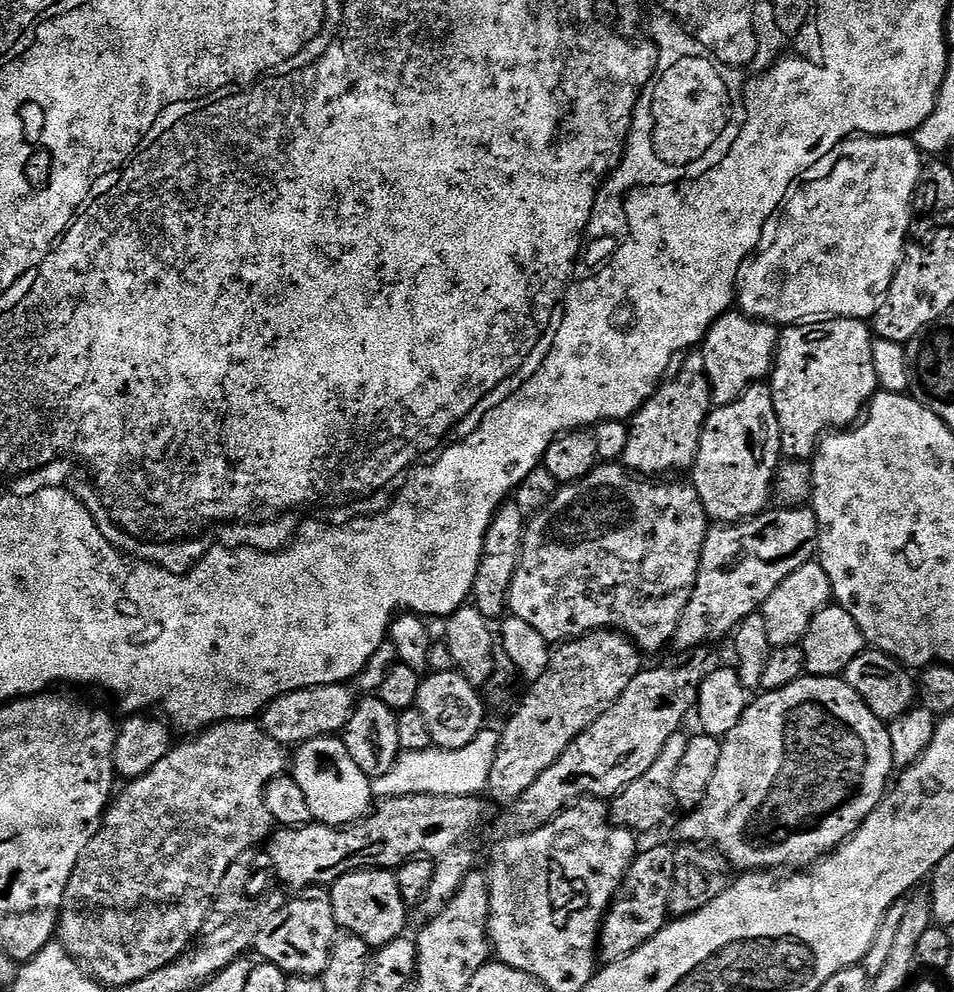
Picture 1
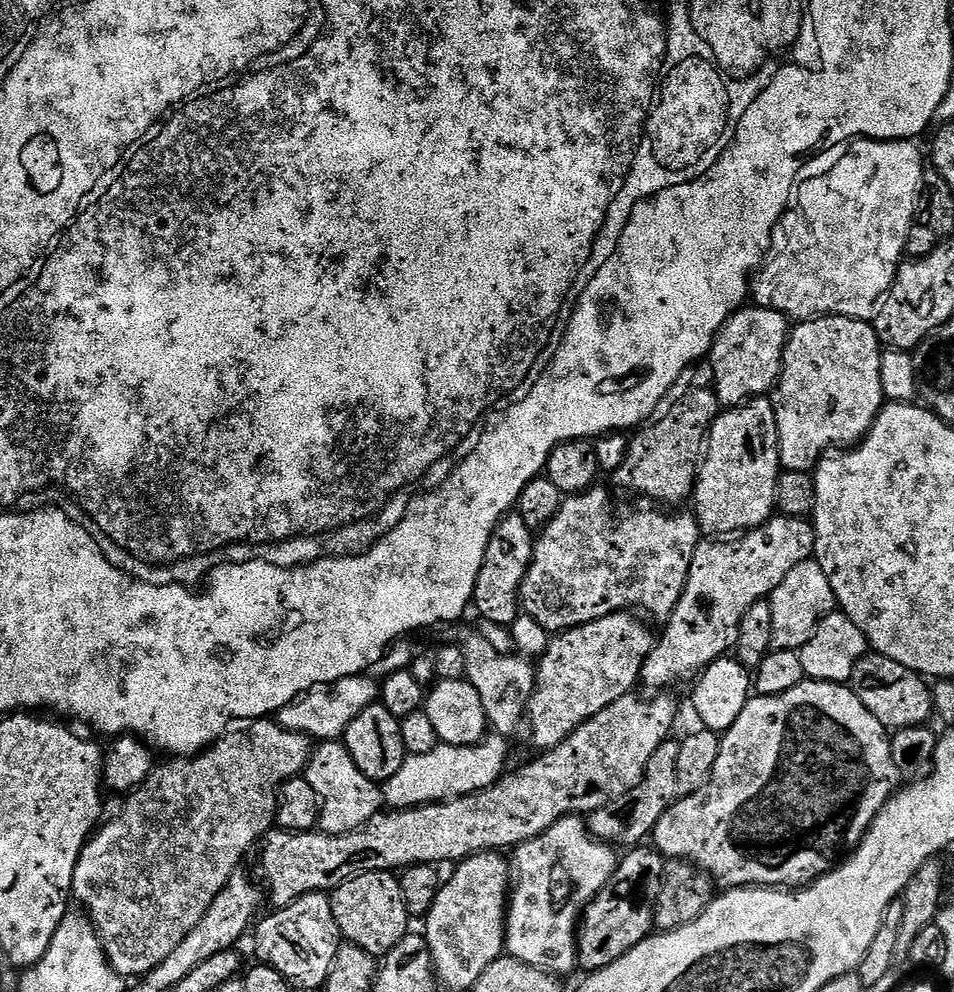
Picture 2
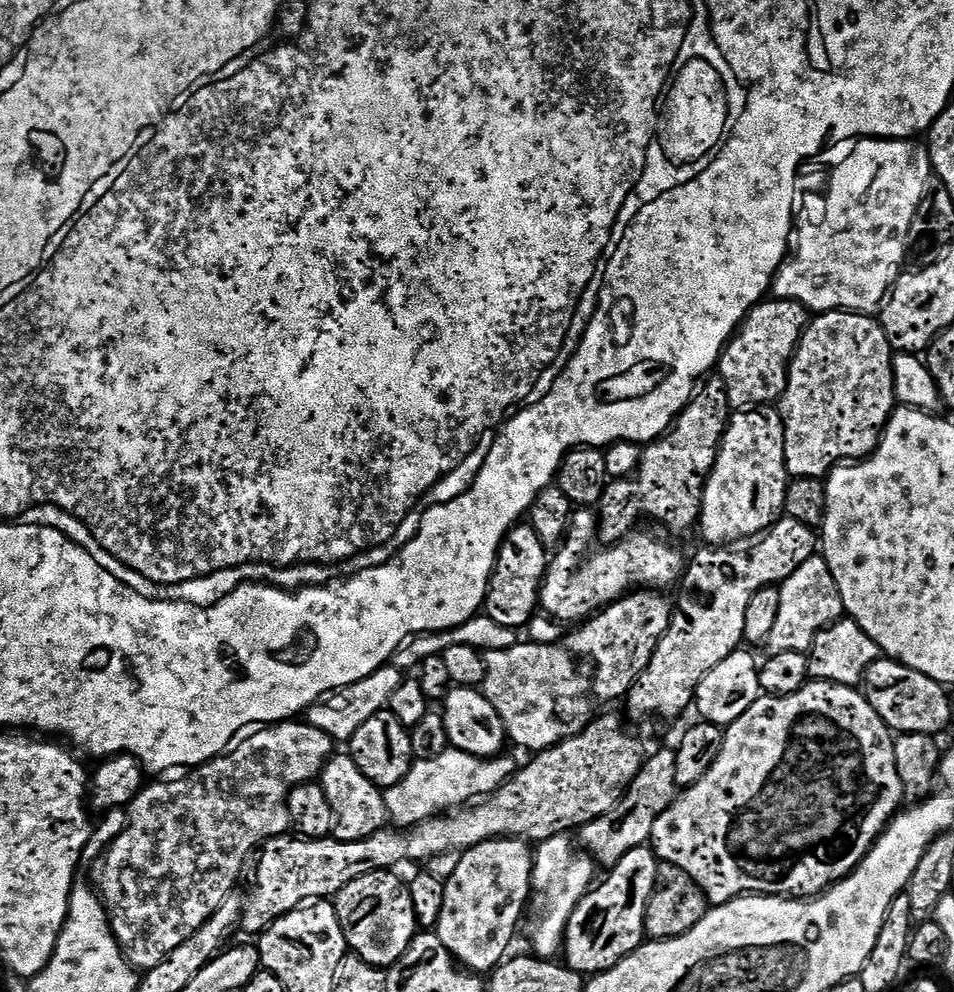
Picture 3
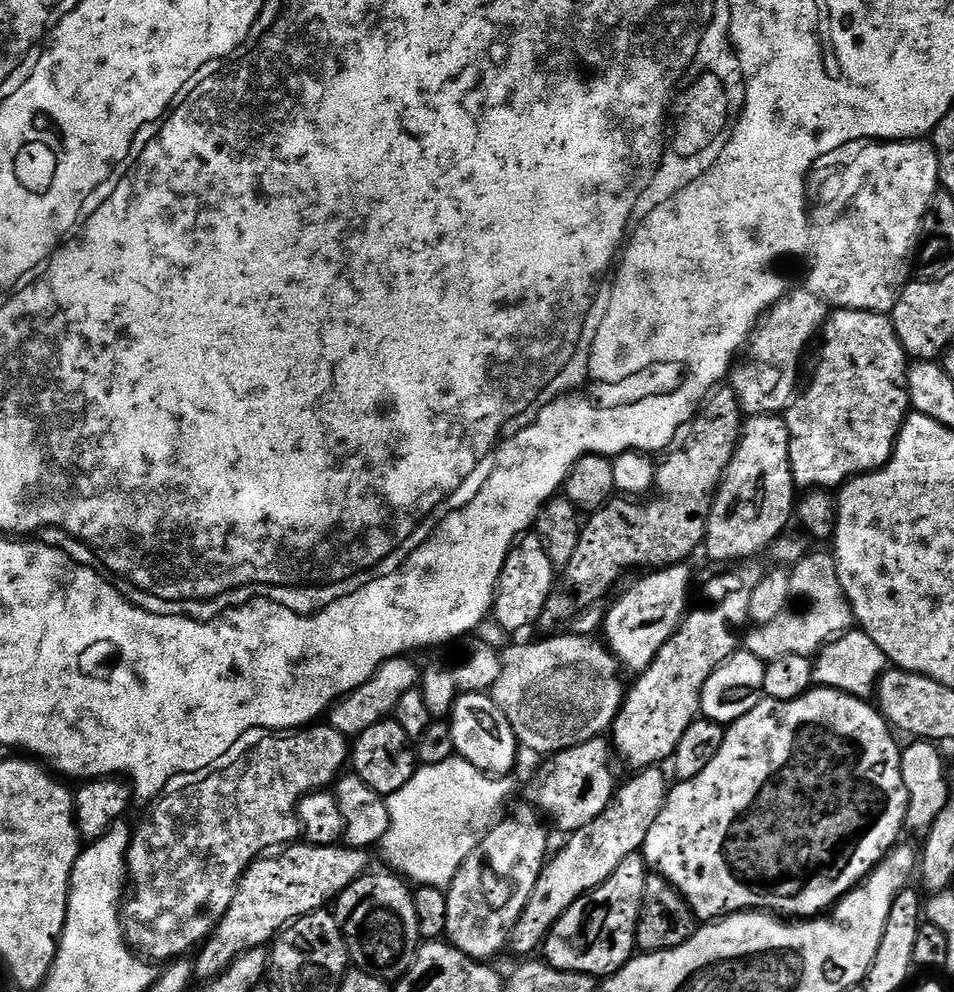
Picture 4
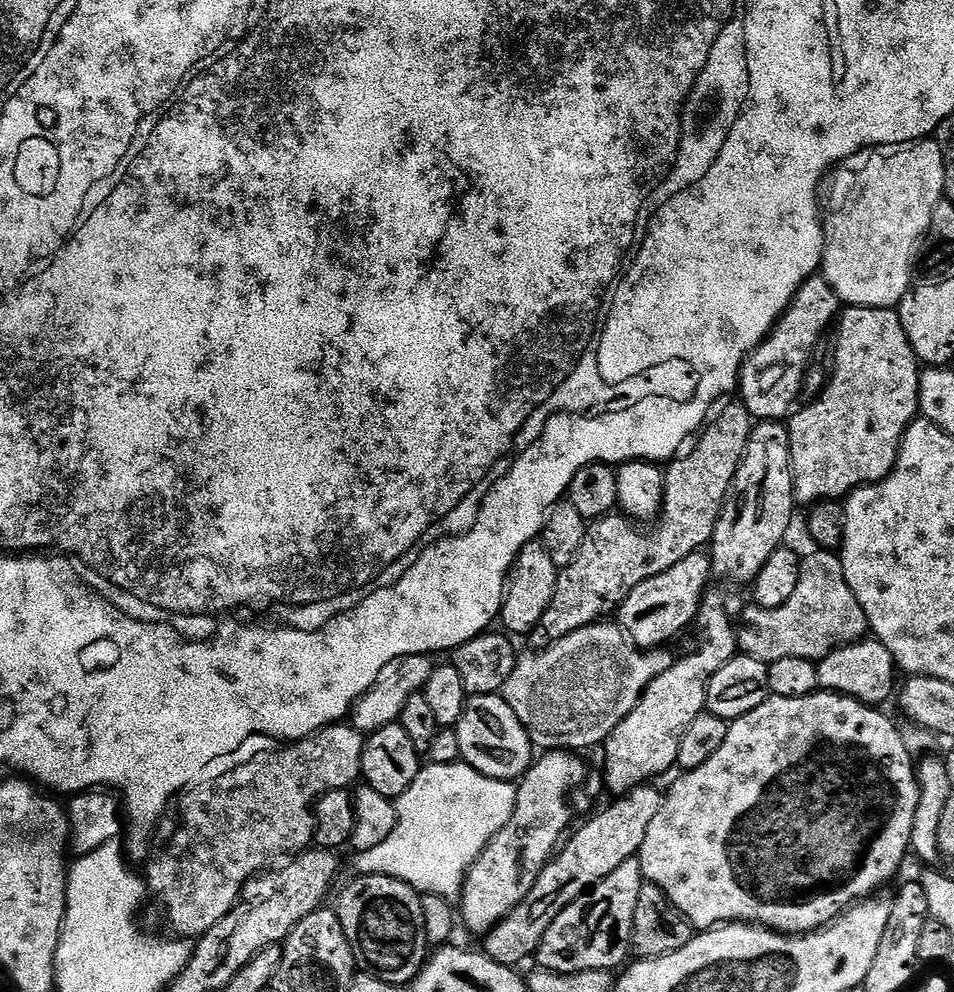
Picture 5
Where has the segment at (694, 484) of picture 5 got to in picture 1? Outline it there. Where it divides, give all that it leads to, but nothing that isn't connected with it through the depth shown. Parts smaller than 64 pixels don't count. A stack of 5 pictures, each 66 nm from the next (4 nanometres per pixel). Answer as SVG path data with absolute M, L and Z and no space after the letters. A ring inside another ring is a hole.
M700 350L689 351L651 398L631 417L622 457L624 467L641 478L668 478L671 472L687 473L696 463L704 423L708 421L713 407L704 353Z

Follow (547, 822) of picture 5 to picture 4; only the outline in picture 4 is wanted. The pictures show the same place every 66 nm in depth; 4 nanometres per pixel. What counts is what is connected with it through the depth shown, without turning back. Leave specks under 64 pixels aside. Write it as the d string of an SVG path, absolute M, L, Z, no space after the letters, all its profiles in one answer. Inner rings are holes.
M523 807L513 816L505 815L484 835L446 889L447 943L471 960L491 961L491 956L506 948L514 926L522 910L526 910L526 902L530 902L530 894L534 894L534 886L544 872L549 855L545 821L533 807Z

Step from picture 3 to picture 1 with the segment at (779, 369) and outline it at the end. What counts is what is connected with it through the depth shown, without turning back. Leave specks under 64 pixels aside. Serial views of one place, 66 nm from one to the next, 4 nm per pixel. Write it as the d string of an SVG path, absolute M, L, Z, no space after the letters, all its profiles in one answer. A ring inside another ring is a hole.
M729 310L710 326L702 341L706 374L712 387L712 402L721 408L740 399L752 384L761 383L776 361L777 325L752 320L739 310Z

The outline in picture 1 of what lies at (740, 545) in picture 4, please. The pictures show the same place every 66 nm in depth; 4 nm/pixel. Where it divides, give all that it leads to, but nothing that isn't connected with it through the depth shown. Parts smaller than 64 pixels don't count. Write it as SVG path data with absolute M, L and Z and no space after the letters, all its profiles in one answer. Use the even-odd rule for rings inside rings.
M767 383L752 384L740 399L721 408L713 407L704 423L690 483L698 490L709 521L717 525L751 520L769 507L772 479L782 463L780 427Z

